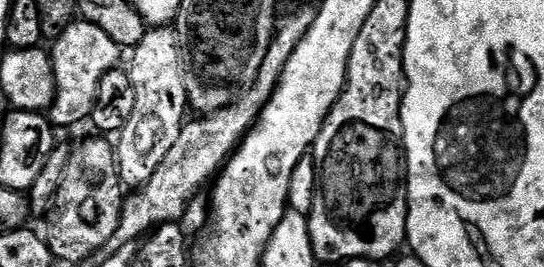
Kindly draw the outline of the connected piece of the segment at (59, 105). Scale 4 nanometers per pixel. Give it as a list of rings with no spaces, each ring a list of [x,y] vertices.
[[[84,18],[74,19],[73,23],[59,34],[51,44],[53,74],[57,83],[53,105],[47,115],[58,129],[69,128],[72,124],[81,124],[90,119],[97,101],[99,82],[103,74],[118,67],[123,60],[123,50],[99,26]]]

